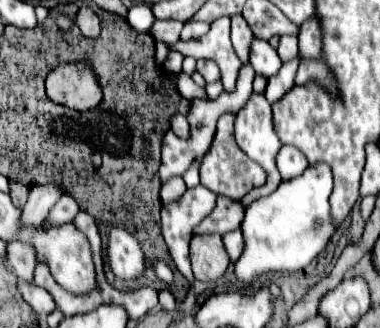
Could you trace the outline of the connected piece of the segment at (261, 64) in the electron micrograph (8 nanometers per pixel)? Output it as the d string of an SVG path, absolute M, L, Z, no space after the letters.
M255 37L253 43L251 43L249 61L251 61L255 73L259 73L259 75L263 75L267 79L273 77L281 67L281 59L279 59L277 51L269 45L269 41L263 41L259 37Z

